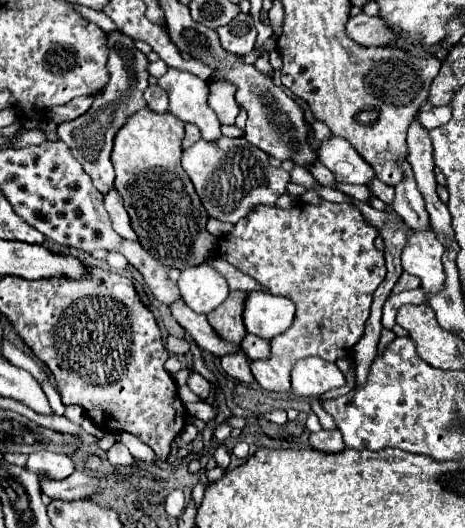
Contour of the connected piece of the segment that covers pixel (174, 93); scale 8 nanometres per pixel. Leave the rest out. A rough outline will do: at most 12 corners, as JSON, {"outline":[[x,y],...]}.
{"outline":[[168,69],[158,85],[168,111],[200,129],[222,137],[208,107],[208,83]]}

